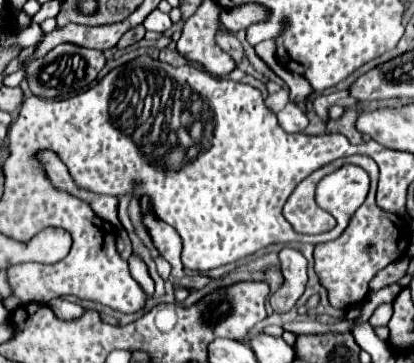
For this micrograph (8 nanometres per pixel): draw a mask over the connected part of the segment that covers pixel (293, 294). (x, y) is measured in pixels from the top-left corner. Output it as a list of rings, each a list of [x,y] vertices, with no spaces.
[[[283,248],[279,253],[284,283],[269,297],[275,313],[287,313],[301,297],[307,283],[308,261],[294,248]]]

